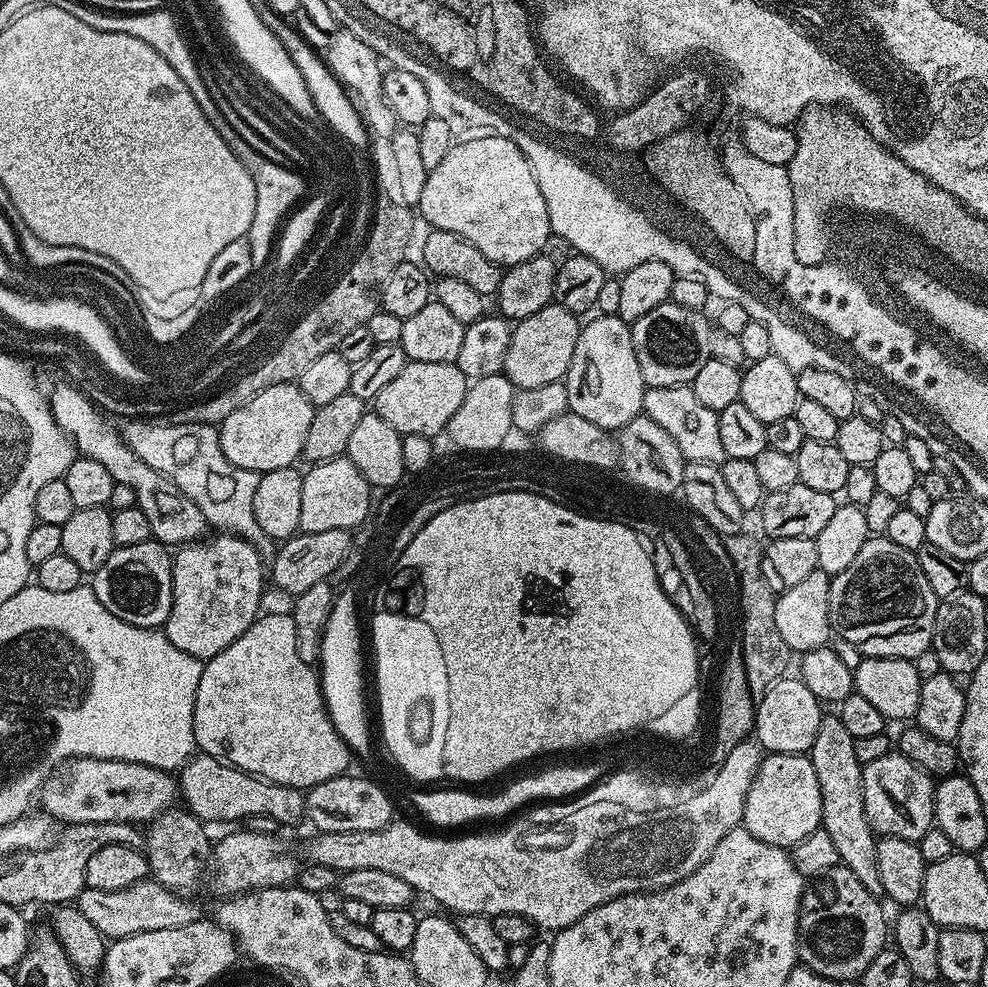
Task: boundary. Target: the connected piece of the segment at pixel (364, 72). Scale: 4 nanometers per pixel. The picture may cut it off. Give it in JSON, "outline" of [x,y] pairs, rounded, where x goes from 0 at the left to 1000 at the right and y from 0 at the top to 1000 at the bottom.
{"outline":[[[344,28],[334,39],[330,57],[336,60],[334,70],[342,79],[344,86],[351,91],[355,106],[368,122],[368,129],[371,130],[373,137],[378,141],[383,140],[387,144],[393,144],[402,134],[403,123],[400,114],[393,109],[392,103],[389,101],[389,73],[387,72],[387,62],[381,56],[381,52],[374,47],[370,47],[370,43],[366,43],[366,39],[362,39],[362,34]]]}

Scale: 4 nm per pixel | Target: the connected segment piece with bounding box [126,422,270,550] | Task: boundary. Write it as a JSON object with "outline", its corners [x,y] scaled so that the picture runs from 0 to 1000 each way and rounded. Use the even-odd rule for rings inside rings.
{"outline":[[[139,428],[133,430],[128,438],[128,449],[144,468],[156,472],[160,480],[172,484],[204,517],[216,536],[227,541],[243,543],[252,547],[258,555],[272,554],[273,548],[265,541],[265,533],[257,526],[257,496],[261,496],[264,479],[245,476],[237,472],[229,460],[225,460],[223,439],[214,430],[179,430],[163,428],[158,435],[149,435]]]}

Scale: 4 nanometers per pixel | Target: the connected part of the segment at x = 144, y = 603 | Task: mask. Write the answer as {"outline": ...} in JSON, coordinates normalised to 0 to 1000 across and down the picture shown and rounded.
{"outline":[[[155,546],[140,549],[140,553],[116,554],[111,565],[107,565],[107,569],[103,569],[103,573],[92,581],[91,595],[99,610],[103,610],[103,614],[107,614],[115,626],[123,626],[123,630],[132,630],[132,634],[165,637],[174,613],[174,565],[175,560],[162,548]]]}

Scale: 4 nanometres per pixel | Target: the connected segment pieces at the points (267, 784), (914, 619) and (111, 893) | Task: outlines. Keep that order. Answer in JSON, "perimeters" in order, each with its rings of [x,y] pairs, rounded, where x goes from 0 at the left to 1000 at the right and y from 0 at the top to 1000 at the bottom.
{"perimeters":[[[[205,764],[195,765],[194,769],[181,779],[180,802],[187,811],[189,822],[202,830],[211,831],[239,831],[245,833],[251,827],[268,827],[277,829],[284,837],[300,835],[310,827],[308,817],[309,803],[302,798],[285,796],[272,790],[265,790],[261,786],[254,786],[235,778],[226,770],[218,770],[216,766]]],[[[896,543],[877,547],[858,575],[841,585],[837,595],[841,637],[854,649],[868,656],[873,666],[929,669],[942,658],[945,626],[950,608],[934,582],[924,558],[913,555]]],[[[151,890],[128,902],[95,902],[86,898],[77,909],[75,919],[83,922],[83,926],[87,926],[88,932],[99,938],[104,948],[122,952],[136,946],[144,946],[148,942],[176,942],[176,938],[188,938],[203,931],[204,924],[186,911],[190,910]]]]}

